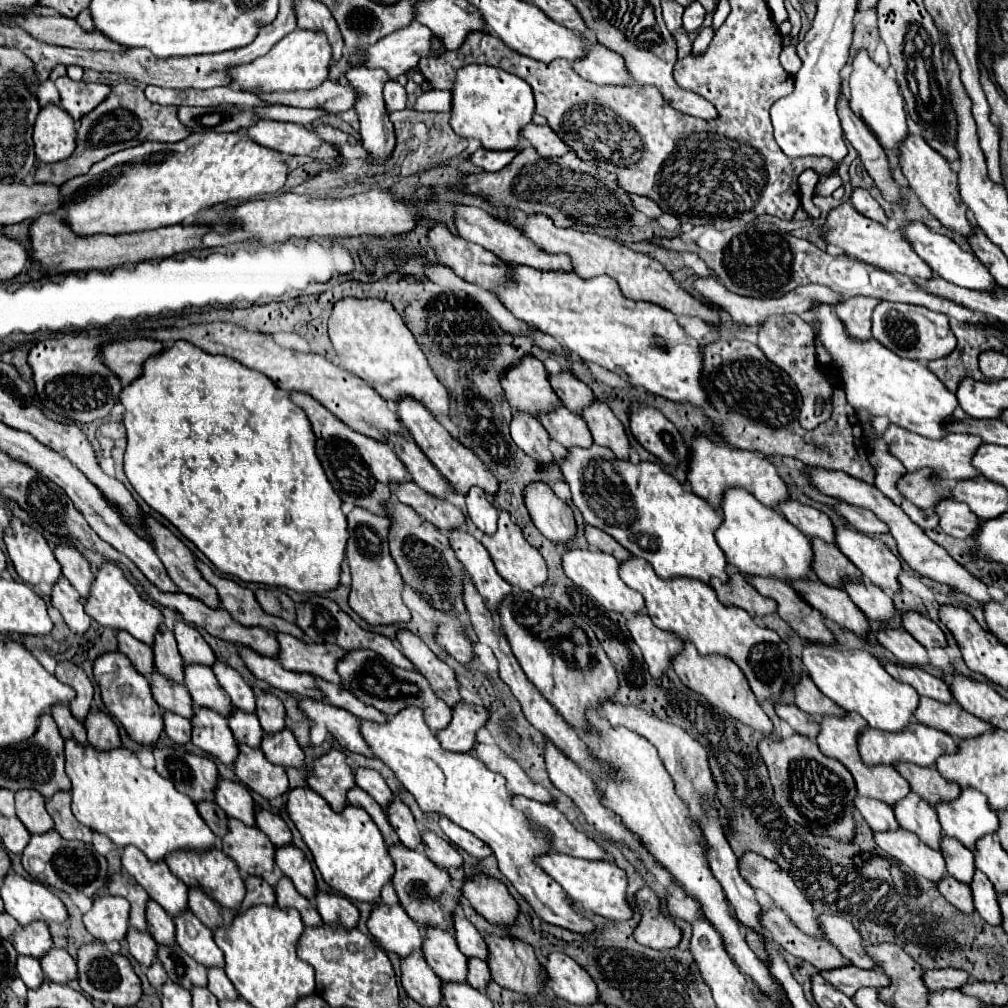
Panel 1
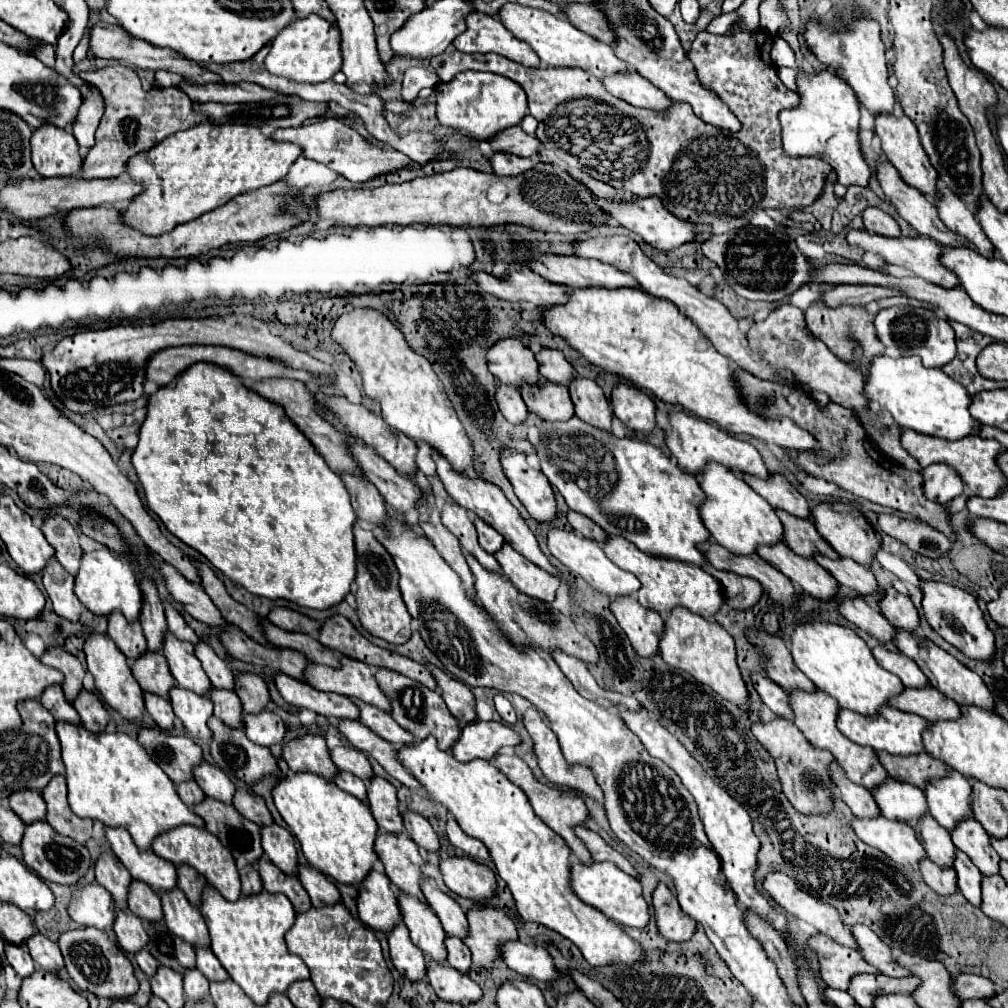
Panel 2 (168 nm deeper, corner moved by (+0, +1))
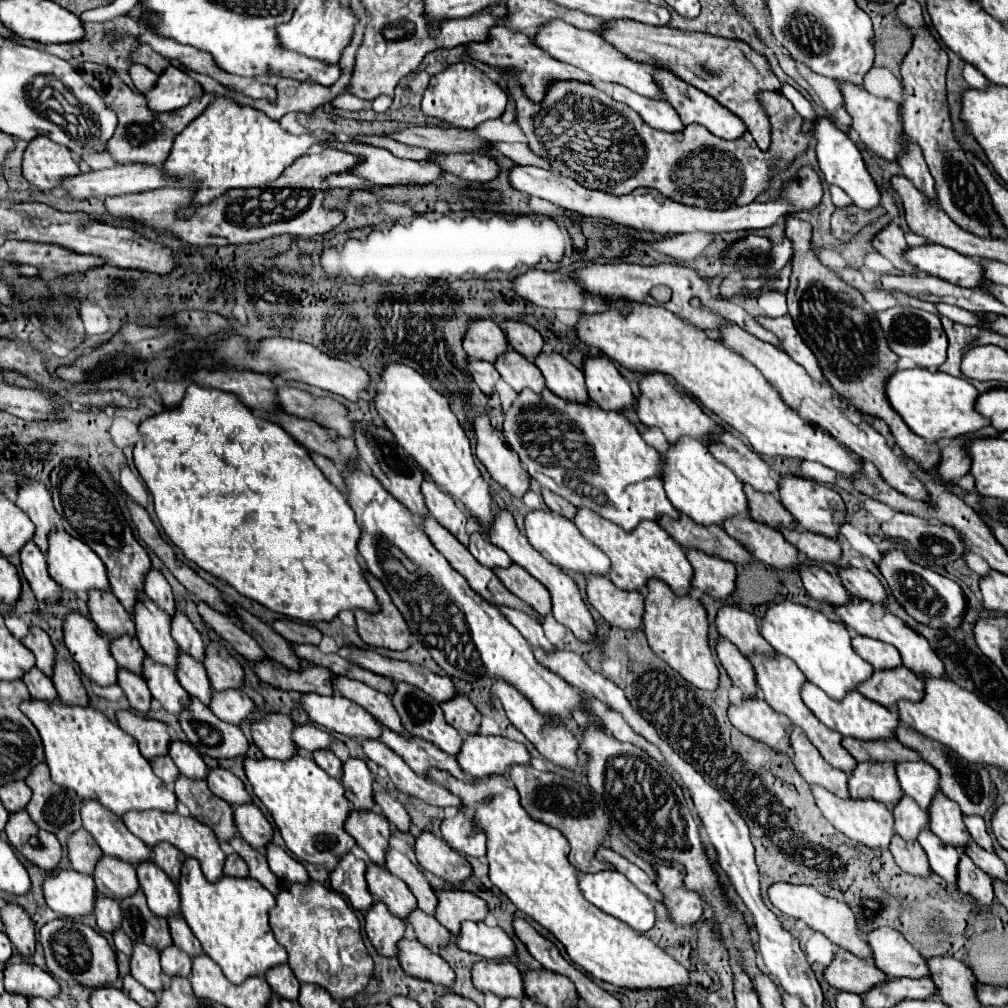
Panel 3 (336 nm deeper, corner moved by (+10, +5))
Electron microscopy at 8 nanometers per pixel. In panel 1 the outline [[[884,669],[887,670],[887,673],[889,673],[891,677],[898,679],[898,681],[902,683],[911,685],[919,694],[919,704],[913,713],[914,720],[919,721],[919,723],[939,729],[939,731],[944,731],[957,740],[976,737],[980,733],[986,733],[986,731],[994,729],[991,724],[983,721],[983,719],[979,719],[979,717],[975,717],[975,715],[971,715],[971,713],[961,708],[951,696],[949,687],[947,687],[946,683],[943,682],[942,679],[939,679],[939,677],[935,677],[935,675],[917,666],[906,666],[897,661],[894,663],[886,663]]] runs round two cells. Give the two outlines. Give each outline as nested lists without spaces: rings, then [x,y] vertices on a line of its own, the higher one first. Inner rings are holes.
[[[899,662],[886,663],[884,669],[887,673],[901,681],[908,683],[922,697],[930,697],[943,703],[951,703],[953,697],[946,683],[931,673],[917,666],[906,666]]]
[[[920,696],[913,716],[919,723],[944,731],[957,740],[976,737],[980,733],[994,729],[983,719],[965,711],[954,700],[951,703],[943,703]]]

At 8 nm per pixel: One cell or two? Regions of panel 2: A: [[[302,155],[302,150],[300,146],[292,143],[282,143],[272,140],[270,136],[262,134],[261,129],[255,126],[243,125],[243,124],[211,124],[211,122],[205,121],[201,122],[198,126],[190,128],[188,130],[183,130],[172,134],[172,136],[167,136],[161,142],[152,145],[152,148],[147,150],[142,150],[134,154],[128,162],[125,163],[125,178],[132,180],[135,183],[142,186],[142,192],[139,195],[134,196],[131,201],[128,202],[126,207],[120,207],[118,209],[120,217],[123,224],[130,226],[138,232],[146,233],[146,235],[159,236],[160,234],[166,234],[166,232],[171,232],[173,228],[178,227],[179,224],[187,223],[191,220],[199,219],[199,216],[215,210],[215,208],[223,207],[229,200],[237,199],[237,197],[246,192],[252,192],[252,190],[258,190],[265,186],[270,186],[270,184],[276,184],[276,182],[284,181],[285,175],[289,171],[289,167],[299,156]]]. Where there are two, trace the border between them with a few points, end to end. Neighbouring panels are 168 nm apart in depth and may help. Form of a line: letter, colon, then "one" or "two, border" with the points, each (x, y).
A: one

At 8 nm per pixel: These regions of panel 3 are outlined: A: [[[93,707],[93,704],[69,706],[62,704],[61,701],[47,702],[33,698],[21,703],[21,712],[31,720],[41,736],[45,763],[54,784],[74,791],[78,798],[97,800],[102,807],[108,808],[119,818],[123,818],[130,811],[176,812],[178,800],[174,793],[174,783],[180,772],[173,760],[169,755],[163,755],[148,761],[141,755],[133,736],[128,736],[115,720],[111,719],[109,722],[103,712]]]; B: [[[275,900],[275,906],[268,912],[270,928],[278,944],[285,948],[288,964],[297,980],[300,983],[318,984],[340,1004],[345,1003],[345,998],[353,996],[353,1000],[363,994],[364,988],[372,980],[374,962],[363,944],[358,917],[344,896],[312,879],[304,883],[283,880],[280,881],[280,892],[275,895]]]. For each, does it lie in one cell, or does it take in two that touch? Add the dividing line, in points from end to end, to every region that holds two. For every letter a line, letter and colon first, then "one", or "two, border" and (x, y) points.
A: two, border (149, 761), (148, 764), (152, 771), (173, 789)
B: one

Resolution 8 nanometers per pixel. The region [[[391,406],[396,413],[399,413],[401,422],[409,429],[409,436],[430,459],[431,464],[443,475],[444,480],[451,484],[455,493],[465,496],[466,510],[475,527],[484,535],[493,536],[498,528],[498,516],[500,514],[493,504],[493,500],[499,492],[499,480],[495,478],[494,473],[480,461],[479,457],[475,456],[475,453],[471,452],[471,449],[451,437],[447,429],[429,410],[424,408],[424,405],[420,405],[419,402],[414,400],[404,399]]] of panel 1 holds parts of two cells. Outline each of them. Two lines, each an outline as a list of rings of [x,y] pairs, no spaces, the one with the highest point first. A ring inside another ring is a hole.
[[[404,399],[399,400],[398,404],[392,404],[392,409],[399,413],[401,422],[409,429],[410,437],[415,441],[426,457],[430,459],[431,464],[438,469],[443,475],[444,480],[451,484],[452,489],[459,495],[467,496],[471,487],[480,487],[484,494],[488,496],[488,500],[494,500],[499,492],[499,480],[495,478],[494,473],[490,471],[488,466],[480,461],[471,449],[459,443],[449,435],[447,429],[436,419],[432,413],[420,405],[419,402]]]
[[[471,487],[465,496],[469,518],[475,527],[486,536],[493,536],[498,528],[498,516],[500,512],[494,507],[493,501],[488,500],[488,496],[480,487]]]

